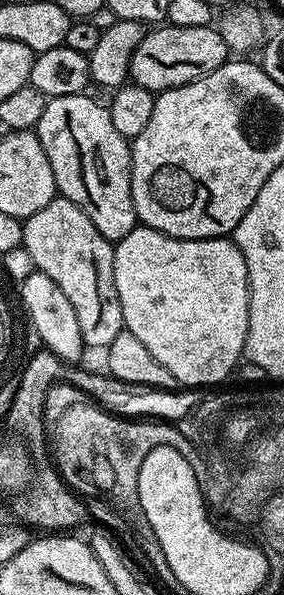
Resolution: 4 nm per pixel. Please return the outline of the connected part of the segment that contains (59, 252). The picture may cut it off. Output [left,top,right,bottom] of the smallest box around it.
[23,195,125,350]

